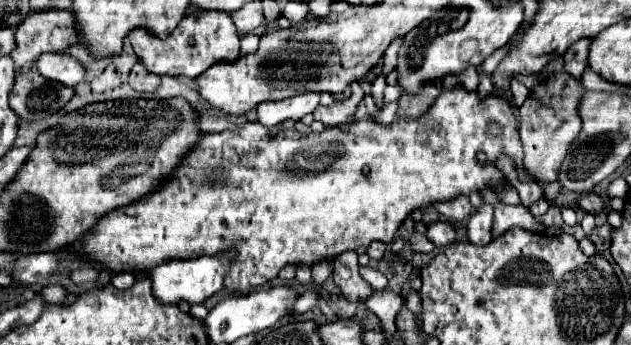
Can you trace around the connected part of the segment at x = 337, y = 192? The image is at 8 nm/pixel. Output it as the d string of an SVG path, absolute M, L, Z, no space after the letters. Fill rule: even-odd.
M454 87L454 89L442 89L440 95L436 97L436 101L430 105L430 109L418 117L394 117L394 123L390 125L382 125L376 123L372 119L362 119L362 121L354 121L354 123L346 123L340 127L328 127L322 133L310 133L304 135L300 131L278 131L276 135L270 135L268 127L262 127L260 123L246 123L236 127L234 131L222 131L222 133L208 133L200 139L200 143L196 145L196 149L182 161L182 165L178 167L178 173L174 173L170 177L170 181L156 191L156 195L150 195L148 199L140 199L138 203L132 203L130 207L120 207L118 211L112 211L112 215L108 215L106 219L100 219L100 223L96 223L94 231L88 231L82 237L82 253L88 255L92 261L98 261L102 265L106 265L112 271L146 271L152 269L160 263L168 263L172 259L194 259L200 255L216 255L220 251L228 251L230 247L236 247L238 255L234 261L234 267L230 269L230 275L226 277L226 287L230 291L250 291L252 287L260 287L268 281L272 281L274 277L278 277L280 269L284 265L314 265L318 261L332 261L336 255L340 255L342 251L348 249L358 249L358 247L368 247L372 241L384 241L390 243L394 239L394 233L398 231L398 227L402 225L402 221L414 211L414 209L422 209L426 205L438 203L438 201L450 201L456 199L460 195L470 195L472 191L496 191L496 187L500 183L508 183L504 173L496 167L494 161L498 161L500 155L508 155L514 161L516 167L516 175L520 183L534 183L534 177L526 171L524 163L522 163L522 141L520 141L520 131L518 131L518 121L514 115L514 107L510 103L508 97L504 97L502 93L490 93L484 99L478 97L478 91L468 91L464 87ZM494 119L498 121L504 129L502 129L502 137L498 139L488 139L486 137L486 123ZM484 151L486 153L486 163L478 161L478 153Z

